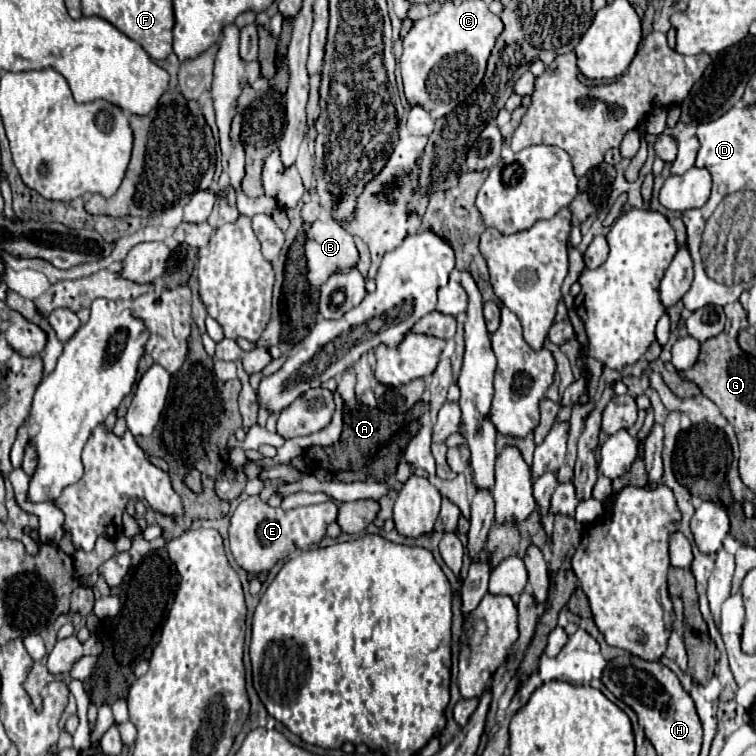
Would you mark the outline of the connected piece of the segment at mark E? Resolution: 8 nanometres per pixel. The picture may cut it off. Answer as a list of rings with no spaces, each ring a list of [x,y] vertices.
[[[250,496],[238,504],[230,518],[230,550],[234,560],[240,568],[250,574],[268,572],[278,560],[306,550],[312,544],[318,544],[326,536],[326,526],[336,518],[338,508],[332,500],[312,504],[312,506],[298,506],[292,510],[270,508],[258,496]]]

